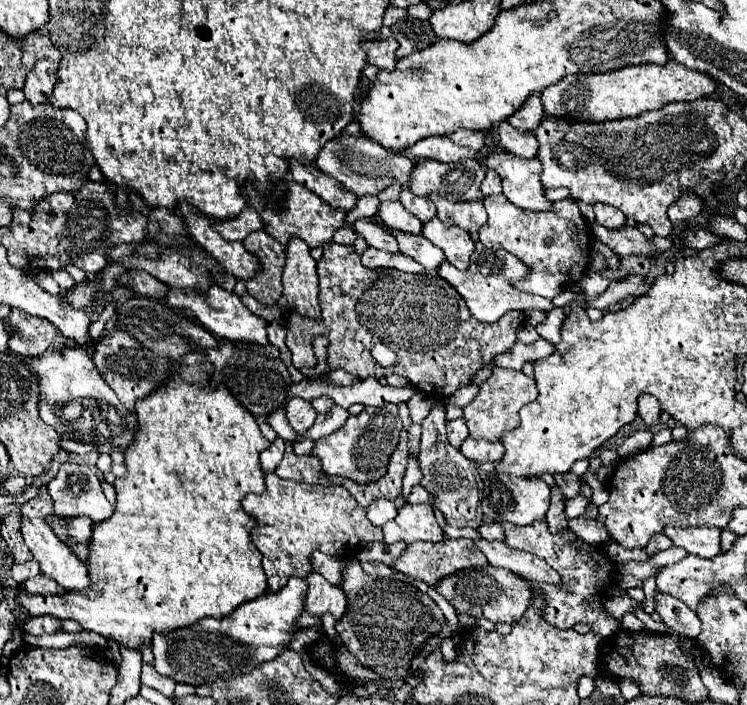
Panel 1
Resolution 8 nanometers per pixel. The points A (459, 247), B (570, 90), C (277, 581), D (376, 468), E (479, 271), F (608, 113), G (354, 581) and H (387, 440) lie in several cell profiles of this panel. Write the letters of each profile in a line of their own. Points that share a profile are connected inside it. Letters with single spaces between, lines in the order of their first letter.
A
B F
C
D H
E
G

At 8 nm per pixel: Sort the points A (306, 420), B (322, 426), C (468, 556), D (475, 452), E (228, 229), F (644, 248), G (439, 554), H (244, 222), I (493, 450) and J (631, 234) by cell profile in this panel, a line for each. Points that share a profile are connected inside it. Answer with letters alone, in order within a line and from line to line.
A
B
C G
D I
E H
F J

